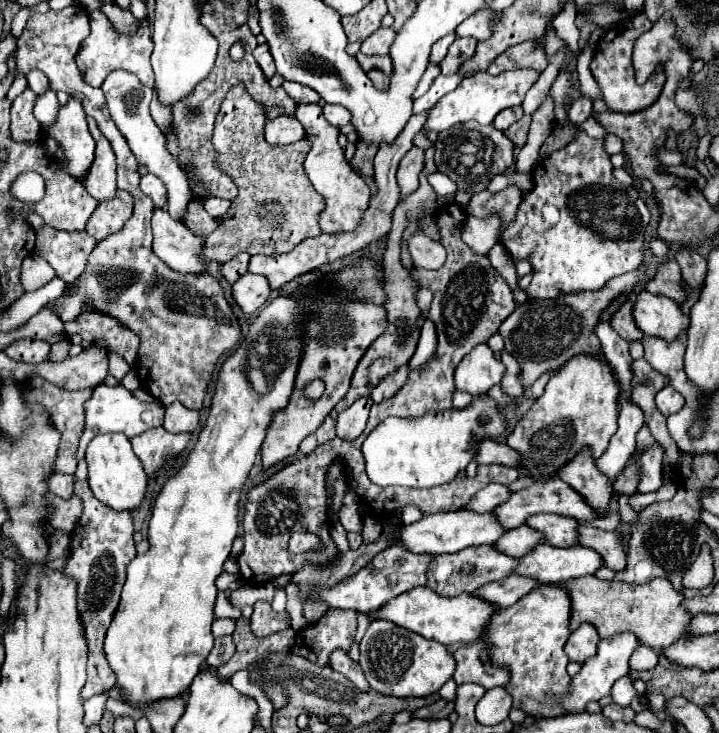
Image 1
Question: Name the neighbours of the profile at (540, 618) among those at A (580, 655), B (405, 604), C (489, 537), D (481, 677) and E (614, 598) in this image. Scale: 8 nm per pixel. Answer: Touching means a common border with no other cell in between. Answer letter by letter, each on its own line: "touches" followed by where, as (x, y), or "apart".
A: touches (564, 647)
B: touches (488, 624)
C: apart
D: touches (495, 664)
E: touches (571, 605)

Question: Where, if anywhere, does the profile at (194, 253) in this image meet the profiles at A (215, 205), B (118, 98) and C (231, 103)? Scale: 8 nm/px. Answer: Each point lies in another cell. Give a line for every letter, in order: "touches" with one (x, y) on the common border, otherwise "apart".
A: apart
B: touches (172, 216)
C: touches (203, 250)

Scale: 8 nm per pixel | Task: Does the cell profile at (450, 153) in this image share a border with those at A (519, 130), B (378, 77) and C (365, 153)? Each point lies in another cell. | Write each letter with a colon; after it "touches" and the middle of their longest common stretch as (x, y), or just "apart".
A: touches (509, 139)
B: apart
C: apart

